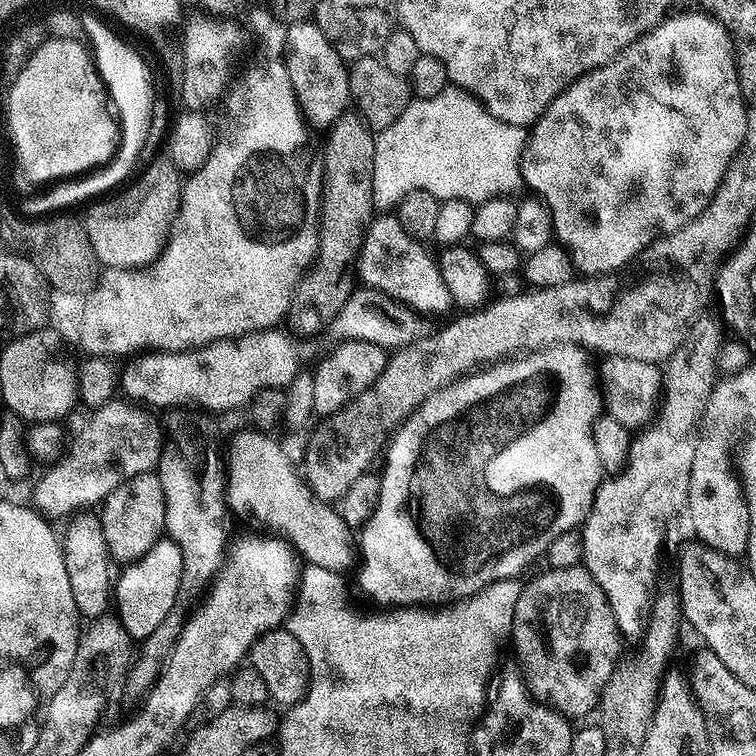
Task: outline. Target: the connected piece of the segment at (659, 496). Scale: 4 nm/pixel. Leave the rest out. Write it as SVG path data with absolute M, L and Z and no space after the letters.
M703 322L693 324L684 345L663 365L662 395L658 400L658 411L647 426L641 427L631 437L628 454L622 464L624 469L617 476L605 475L601 479L592 503L592 511L582 525L583 567L596 579L598 586L602 586L620 635L625 641L640 642L645 639L649 621L652 619L652 607L658 595L656 579L660 576L660 551L663 550L664 539L668 536L668 523L688 506L690 470L694 470L694 446L700 430L700 419L718 378L716 356L719 344L720 336L714 325Z

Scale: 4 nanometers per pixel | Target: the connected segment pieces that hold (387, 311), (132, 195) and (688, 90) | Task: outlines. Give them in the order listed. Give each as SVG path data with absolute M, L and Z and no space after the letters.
M360 286L353 291L352 297L344 303L342 310L334 314L334 318L326 329L326 337L328 336L329 345L332 346L357 340L358 342L374 342L374 346L385 350L395 350L405 348L420 337L428 335L429 325L424 325L420 320L423 319L404 304L398 304L372 288Z
M172 159L156 160L138 176L116 194L121 196L101 199L87 209L88 213L83 213L84 229L90 234L94 254L98 254L104 268L135 268L154 262L167 246L172 224L180 212L182 172Z
M695 10L696 12L680 12L675 14L669 14L660 21L658 26L654 26L646 34L642 34L634 42L630 42L630 46L626 46L626 50L622 50L615 58L610 62L606 62L602 66L598 66L594 70L590 70L585 76L580 76L572 83L572 85L566 90L562 90L562 94L558 94L558 98L554 98L554 102L550 102L550 106L536 119L536 123L531 125L530 131L527 133L524 142L524 153L520 159L520 179L523 187L529 188L529 193L535 194L540 203L544 204L548 208L549 217L552 220L552 234L555 243L564 249L568 254L568 258L572 263L573 269L577 273L583 274L585 277L592 278L597 274L596 272L616 272L619 268L624 268L628 263L635 261L639 257L640 253L648 247L649 244L655 243L661 236L667 236L673 232L677 232L680 228L686 226L696 216L702 215L706 210L709 203L711 203L720 184L724 181L724 176L728 173L728 168L731 167L735 160L740 148L744 145L744 135L748 129L748 104L746 103L746 97L742 94L740 89L740 74L736 69L736 55L737 51L734 47L734 41L732 39L732 33L728 31L724 25L719 24L716 19L709 16L707 12L703 10Z

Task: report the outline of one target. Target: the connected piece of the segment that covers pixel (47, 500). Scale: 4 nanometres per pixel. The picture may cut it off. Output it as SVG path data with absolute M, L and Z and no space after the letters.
M113 398L101 408L95 409L92 416L80 428L80 433L72 440L68 453L61 458L60 464L56 464L36 485L32 488L31 503L45 517L64 516L71 517L81 510L91 509L99 505L109 494L122 482L134 478L134 474L146 474L155 469L156 463L160 460L160 449L162 447L162 430L152 421L151 413L145 412L141 407L127 402L122 398Z

